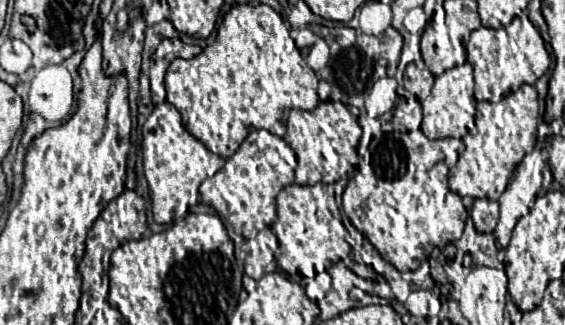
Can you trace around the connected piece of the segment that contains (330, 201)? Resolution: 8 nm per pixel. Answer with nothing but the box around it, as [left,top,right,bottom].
[272,183,354,285]

